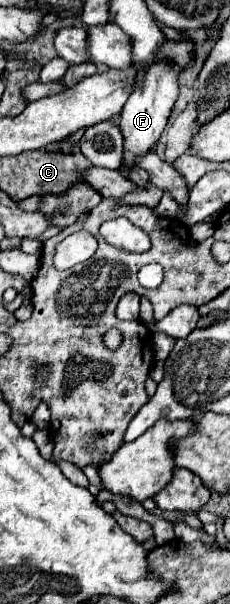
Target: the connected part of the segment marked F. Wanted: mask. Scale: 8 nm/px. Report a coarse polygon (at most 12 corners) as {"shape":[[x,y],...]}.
{"shape":[[157,63],[127,99],[121,169],[157,145],[177,101],[177,67]]}

